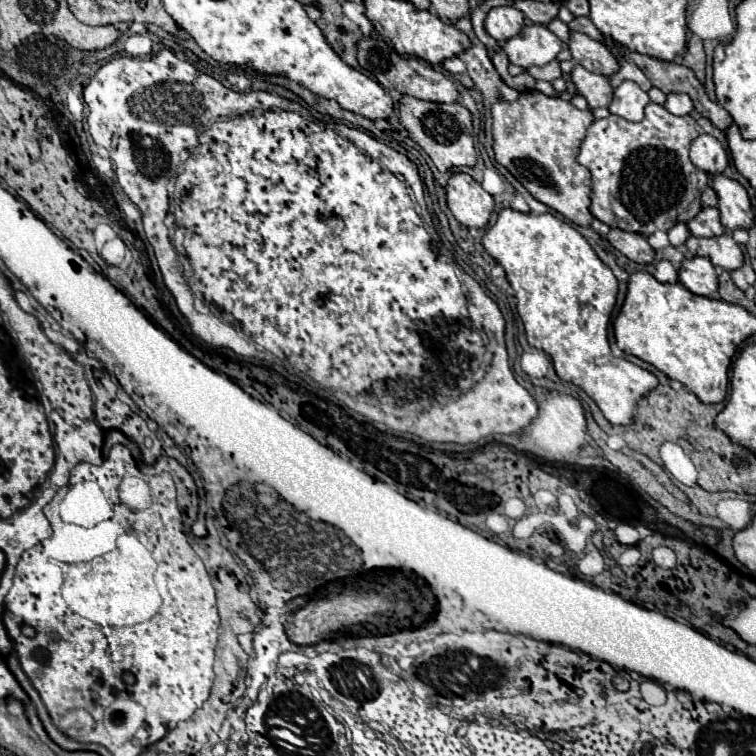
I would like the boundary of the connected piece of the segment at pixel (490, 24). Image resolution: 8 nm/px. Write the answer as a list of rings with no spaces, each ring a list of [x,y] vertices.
[[[513,6],[491,8],[485,16],[485,32],[497,42],[507,42],[523,28],[523,14]]]

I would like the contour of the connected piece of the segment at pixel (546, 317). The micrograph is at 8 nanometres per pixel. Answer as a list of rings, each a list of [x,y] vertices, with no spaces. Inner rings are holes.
[[[503,208],[497,216],[497,222],[485,232],[481,242],[485,252],[505,268],[507,280],[515,290],[517,312],[523,320],[527,342],[539,350],[545,350],[553,358],[557,376],[585,390],[611,424],[631,424],[637,400],[657,386],[657,378],[637,364],[611,354],[607,326],[617,300],[617,278],[609,266],[597,258],[589,242],[575,228],[553,214],[523,214]]]

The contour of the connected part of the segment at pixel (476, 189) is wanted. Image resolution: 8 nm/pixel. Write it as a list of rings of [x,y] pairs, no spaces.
[[[453,174],[445,186],[447,206],[457,222],[469,228],[483,228],[493,210],[493,196],[487,194],[479,182],[469,174]]]

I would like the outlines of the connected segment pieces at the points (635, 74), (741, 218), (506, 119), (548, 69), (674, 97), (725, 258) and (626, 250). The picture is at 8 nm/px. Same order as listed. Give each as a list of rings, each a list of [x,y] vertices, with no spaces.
[[[619,58],[619,62],[621,62],[621,70],[617,72],[617,76],[611,78],[611,84],[613,84],[613,86],[621,84],[623,80],[633,80],[633,82],[637,82],[645,92],[649,92],[649,90],[653,88],[651,80],[649,80],[649,78],[635,66],[635,64],[629,64],[629,62],[621,60],[621,58]]]
[[[715,176],[713,190],[719,196],[721,224],[725,226],[725,230],[751,230],[755,226],[751,200],[747,196],[747,190],[737,180],[731,180],[727,176]]]
[[[525,90],[519,94],[515,102],[509,100],[497,100],[491,104],[493,114],[493,152],[497,164],[507,168],[523,186],[525,190],[545,206],[557,210],[567,220],[579,226],[591,226],[595,222],[595,216],[591,214],[591,172],[577,162],[581,140],[585,138],[587,128],[595,122],[593,112],[579,110],[571,102],[555,96],[545,96],[537,90]]]
[[[553,60],[553,62],[549,62],[549,64],[545,64],[545,66],[531,66],[529,70],[527,70],[535,80],[553,80],[553,78],[559,78],[559,62],[557,60]]]
[[[667,94],[665,108],[675,116],[687,116],[693,112],[693,100],[687,94]]]
[[[721,234],[715,238],[691,236],[685,242],[685,248],[691,256],[707,256],[715,266],[725,270],[737,270],[743,264],[743,252],[731,234]]]
[[[611,228],[607,234],[603,234],[603,238],[611,242],[613,248],[617,248],[621,254],[625,254],[629,260],[637,264],[649,264],[655,258],[653,248],[647,244],[647,240],[641,234]]]

